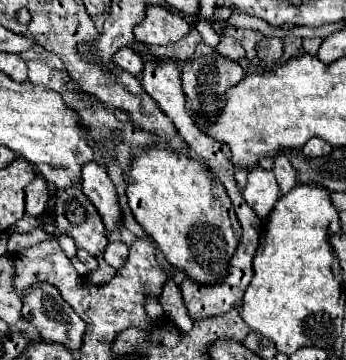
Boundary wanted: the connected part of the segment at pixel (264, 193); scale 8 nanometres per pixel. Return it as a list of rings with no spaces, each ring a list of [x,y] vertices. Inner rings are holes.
[[[254,167],[248,173],[248,185],[244,189],[246,203],[254,209],[254,213],[260,219],[266,219],[272,213],[278,197],[280,197],[280,187],[276,185],[274,173]]]

